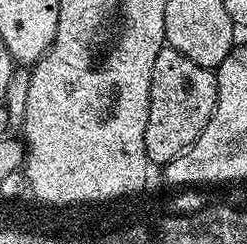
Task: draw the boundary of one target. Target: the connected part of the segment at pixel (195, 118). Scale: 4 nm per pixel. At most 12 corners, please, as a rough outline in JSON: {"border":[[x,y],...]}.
{"border":[[164,45],[153,63],[148,163],[201,136],[215,70]]}

